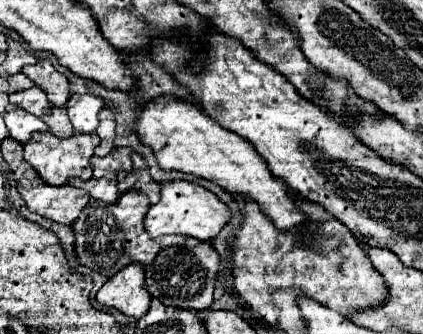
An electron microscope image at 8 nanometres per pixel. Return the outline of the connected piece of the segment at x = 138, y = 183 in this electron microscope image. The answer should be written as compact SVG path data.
M133 168L131 172L119 172L117 180L119 180L119 190L121 192L139 190L139 192L143 192L143 194L149 196L151 204L157 204L159 198L161 198L159 196L161 186L149 176L147 168Z

